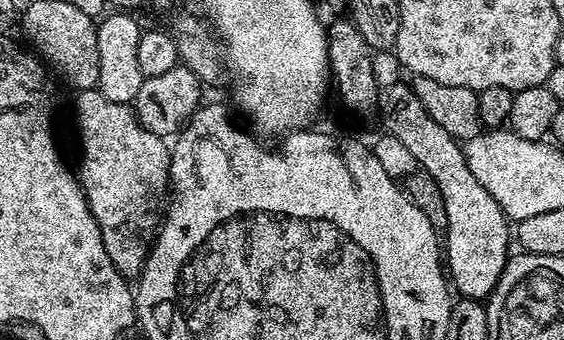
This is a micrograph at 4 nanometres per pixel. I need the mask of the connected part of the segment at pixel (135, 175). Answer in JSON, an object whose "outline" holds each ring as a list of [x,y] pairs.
{"outline":[[[99,89],[80,90],[75,97],[75,130],[79,133],[79,166],[77,165],[77,177],[80,186],[83,188],[83,195],[93,212],[93,220],[97,220],[97,228],[101,228],[101,240],[105,244],[105,252],[109,252],[109,260],[113,260],[113,268],[121,272],[124,278],[134,279],[143,270],[143,265],[147,259],[147,254],[151,251],[151,244],[155,241],[155,236],[159,232],[161,219],[165,213],[165,203],[169,198],[169,183],[171,180],[171,151],[168,143],[160,135],[149,132],[135,119],[134,109],[126,102],[114,102],[109,100]]]}

